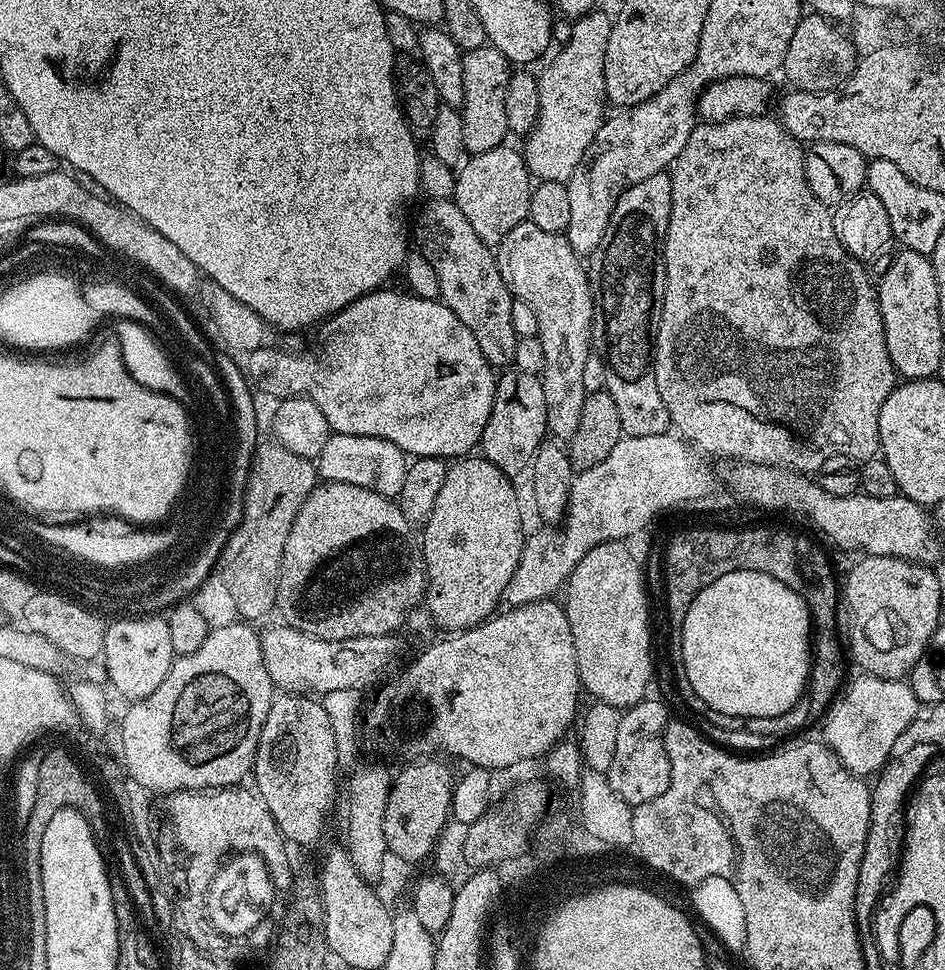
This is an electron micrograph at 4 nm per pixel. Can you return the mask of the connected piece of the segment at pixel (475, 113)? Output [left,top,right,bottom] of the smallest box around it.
[459,46,513,156]

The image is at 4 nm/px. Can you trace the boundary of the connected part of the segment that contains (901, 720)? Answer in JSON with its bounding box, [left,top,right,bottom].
[822,674,922,778]

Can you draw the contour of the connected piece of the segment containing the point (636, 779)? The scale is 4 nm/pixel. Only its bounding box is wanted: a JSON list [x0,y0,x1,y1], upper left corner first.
[606,699,670,806]

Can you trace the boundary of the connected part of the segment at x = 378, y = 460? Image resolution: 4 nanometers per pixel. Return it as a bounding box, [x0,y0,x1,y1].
[314,432,410,498]

